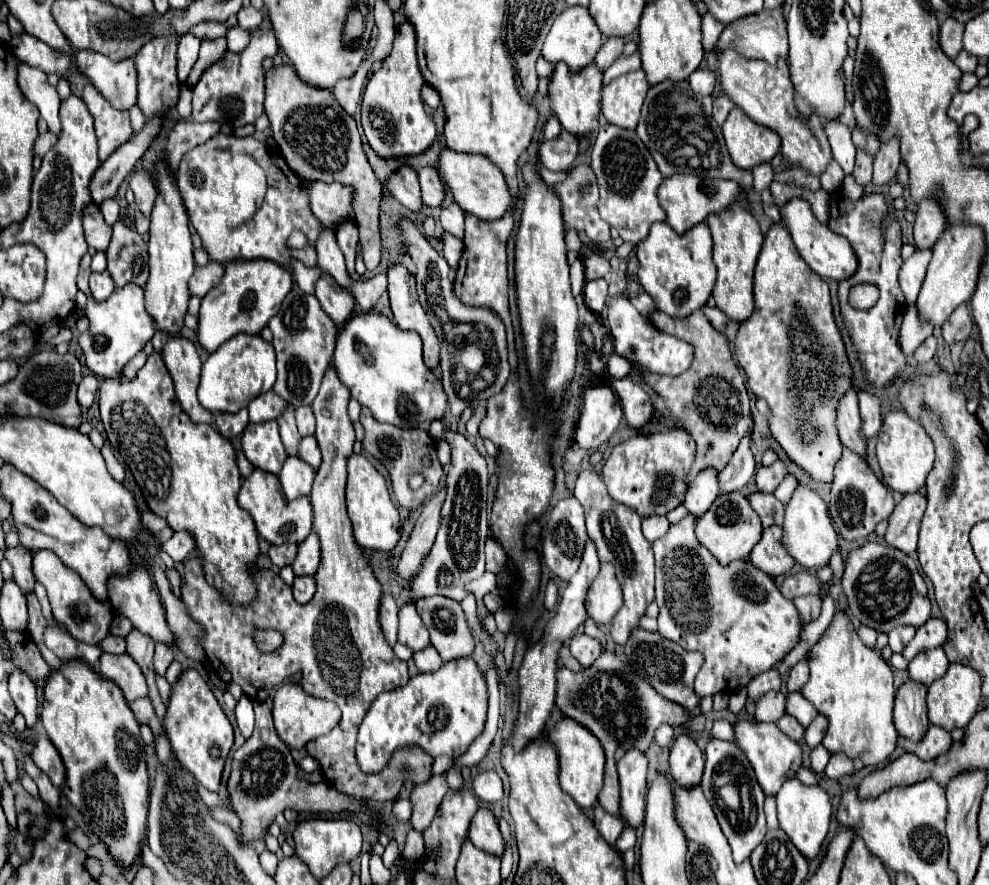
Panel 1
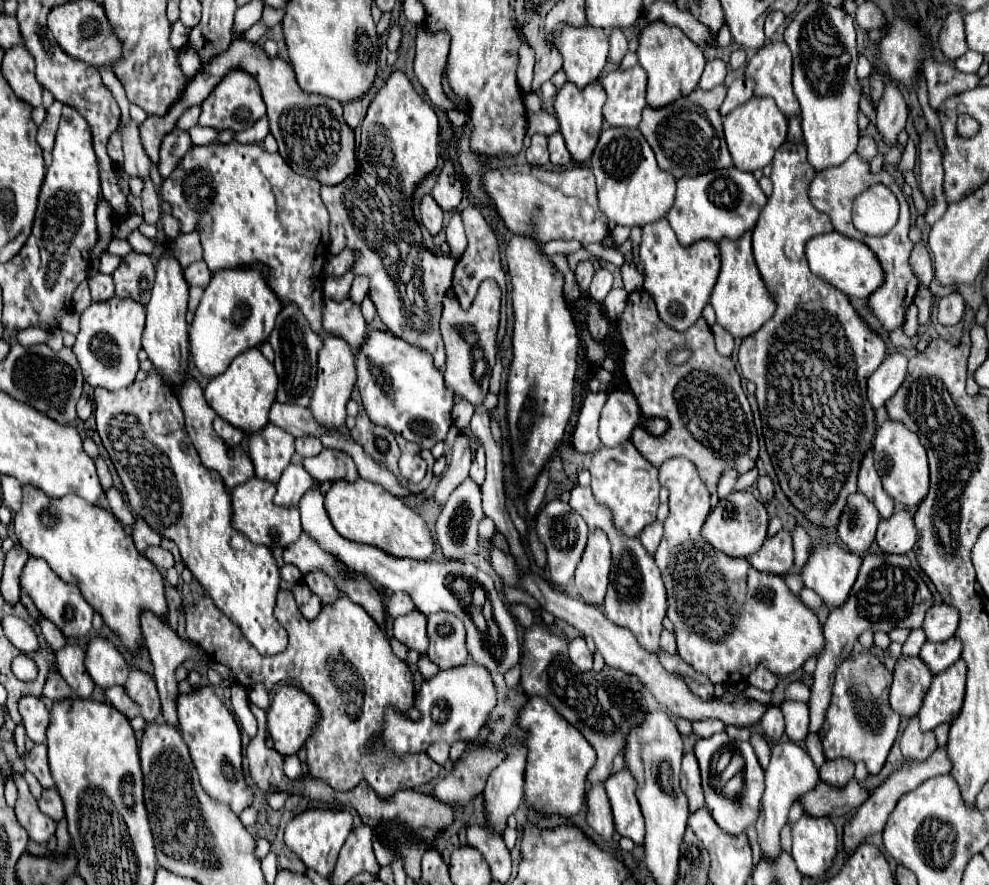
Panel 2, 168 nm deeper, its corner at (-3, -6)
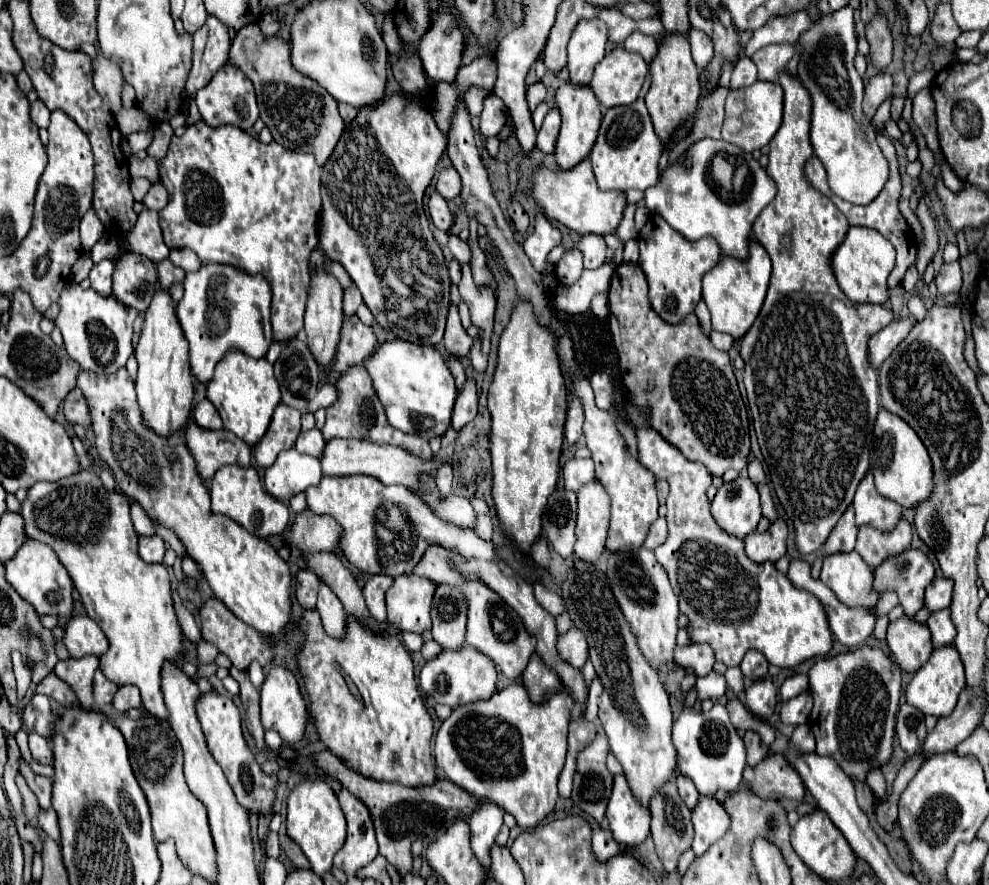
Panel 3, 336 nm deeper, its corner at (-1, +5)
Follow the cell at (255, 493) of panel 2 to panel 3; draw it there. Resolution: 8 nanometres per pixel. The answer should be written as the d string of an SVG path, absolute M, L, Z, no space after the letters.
M225 465L211 479L211 511L225 515L247 529L251 535L267 539L269 535L281 535L289 523L289 509L285 503L271 497L263 487L253 467L239 469L239 465Z

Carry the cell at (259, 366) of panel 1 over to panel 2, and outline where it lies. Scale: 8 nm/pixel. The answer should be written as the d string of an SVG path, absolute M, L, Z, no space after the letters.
M249 348L243 354L235 356L221 376L209 380L205 388L205 400L223 420L233 424L235 428L253 432L269 422L267 414L275 400L275 392L277 392L277 374L273 364L261 354L259 348Z

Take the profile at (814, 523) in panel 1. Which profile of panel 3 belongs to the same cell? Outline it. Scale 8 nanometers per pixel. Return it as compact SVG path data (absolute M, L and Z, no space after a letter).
M857 551L835 553L823 561L819 577L847 607L863 607L875 613L879 593L873 589L873 571Z

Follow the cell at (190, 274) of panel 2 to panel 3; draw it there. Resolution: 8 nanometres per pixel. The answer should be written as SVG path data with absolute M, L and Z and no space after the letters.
M183 247L183 249L171 249L169 259L173 265L185 269L185 271L197 271L201 267L199 257L195 257L195 253L191 253L191 249Z

